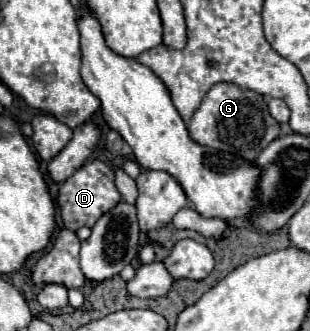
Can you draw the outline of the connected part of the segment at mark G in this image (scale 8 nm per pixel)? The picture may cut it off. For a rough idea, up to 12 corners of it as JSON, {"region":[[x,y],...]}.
{"region":[[229,82],[187,128],[249,162],[279,136],[267,100]]}

